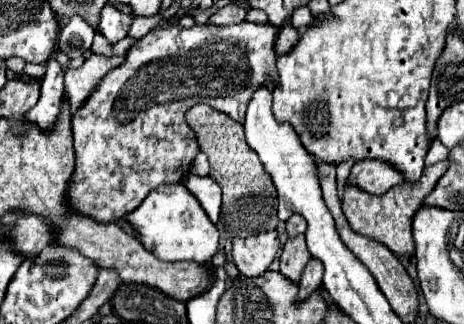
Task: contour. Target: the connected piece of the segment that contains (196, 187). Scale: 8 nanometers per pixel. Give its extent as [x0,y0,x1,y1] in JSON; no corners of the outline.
[185,174,221,222]

